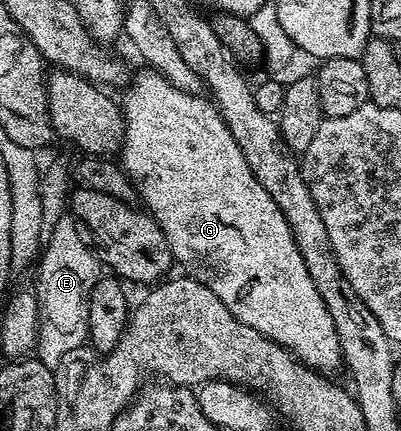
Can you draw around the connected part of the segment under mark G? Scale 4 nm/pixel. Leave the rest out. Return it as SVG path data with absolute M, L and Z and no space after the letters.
M152 70L144 71L135 73L133 81L131 81L131 76L128 83L124 85L124 88L126 87L125 97L120 97L119 100L121 117L125 126L119 163L125 169L125 173L129 175L129 180L133 183L134 188L137 189L140 203L144 205L150 216L157 219L157 224L167 238L174 261L178 265L182 264L185 267L182 269L193 279L198 280L203 286L207 286L211 290L211 294L215 294L215 298L219 298L219 302L223 302L223 306L227 306L227 310L231 310L231 314L235 314L235 318L239 322L259 330L259 334L263 334L269 340L274 340L276 344L281 344L308 368L315 368L322 374L332 373L332 368L340 369L343 357L339 346L339 334L335 330L335 322L331 322L331 314L327 314L327 306L323 302L323 298L319 298L319 290L315 290L315 282L311 282L311 274L307 274L307 266L303 263L303 254L299 254L299 246L295 246L291 226L287 226L287 218L283 218L283 210L279 210L275 198L271 198L271 194L267 194L267 190L263 190L263 186L259 186L251 166L247 166L247 158L243 158L243 150L239 150L235 138L231 138L231 130L227 130L220 112L217 111L216 104L210 102L204 95L177 89L171 81L166 80L162 73Z

